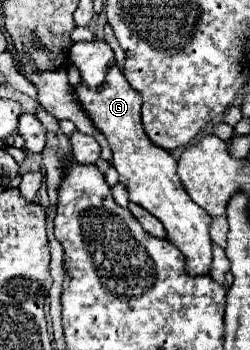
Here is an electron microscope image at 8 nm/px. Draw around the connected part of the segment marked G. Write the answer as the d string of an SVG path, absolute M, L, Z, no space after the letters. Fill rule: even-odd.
M114 64L100 88L78 84L74 90L96 128L108 138L112 148L112 166L118 170L120 182L128 188L130 202L146 208L164 224L166 240L176 244L184 254L188 274L210 274L212 240L208 236L208 226L212 218L196 202L192 202L192 198L184 190L176 174L176 160L172 158L172 154L146 138L140 118L140 94L128 84L124 72L118 68L118 64Z

